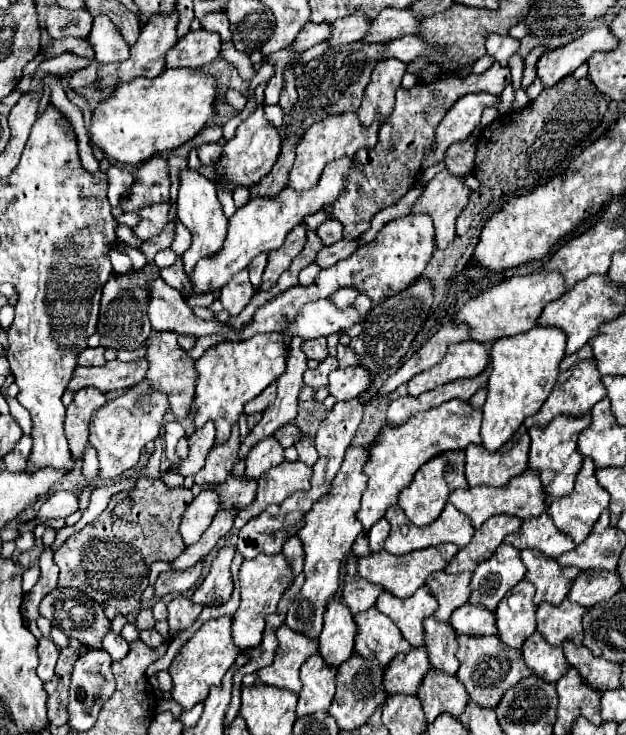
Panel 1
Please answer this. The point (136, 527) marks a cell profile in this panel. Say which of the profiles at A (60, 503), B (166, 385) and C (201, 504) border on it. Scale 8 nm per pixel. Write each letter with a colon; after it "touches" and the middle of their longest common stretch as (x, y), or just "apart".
A: apart
B: apart
C: touches (180, 523)

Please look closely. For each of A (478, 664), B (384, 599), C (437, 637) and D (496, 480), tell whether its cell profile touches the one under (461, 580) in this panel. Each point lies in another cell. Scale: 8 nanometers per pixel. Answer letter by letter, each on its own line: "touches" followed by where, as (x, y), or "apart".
A: apart
B: touches (433, 597)
C: touches (439, 620)
D: apart

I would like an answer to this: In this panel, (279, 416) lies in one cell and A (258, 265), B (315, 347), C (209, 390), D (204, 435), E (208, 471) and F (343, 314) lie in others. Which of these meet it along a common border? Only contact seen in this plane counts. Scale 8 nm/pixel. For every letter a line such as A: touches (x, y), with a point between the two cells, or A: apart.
A: apart
B: touches (303, 351)
C: touches (285, 364)
D: apart
E: touches (239, 450)
F: touches (298, 335)

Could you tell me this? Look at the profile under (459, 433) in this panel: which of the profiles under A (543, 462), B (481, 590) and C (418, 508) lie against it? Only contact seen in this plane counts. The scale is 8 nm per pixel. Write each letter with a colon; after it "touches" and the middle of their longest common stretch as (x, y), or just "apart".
A: apart
B: apart
C: touches (422, 465)

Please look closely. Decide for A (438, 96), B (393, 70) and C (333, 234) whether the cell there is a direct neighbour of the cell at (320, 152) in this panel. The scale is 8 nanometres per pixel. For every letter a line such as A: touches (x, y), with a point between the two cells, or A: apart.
A: touches (377, 136)
B: touches (370, 123)
C: apart

